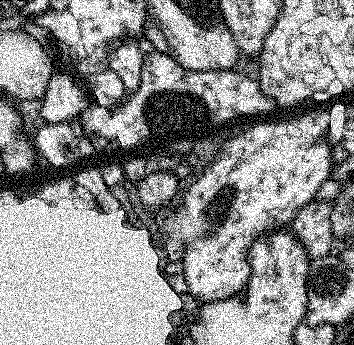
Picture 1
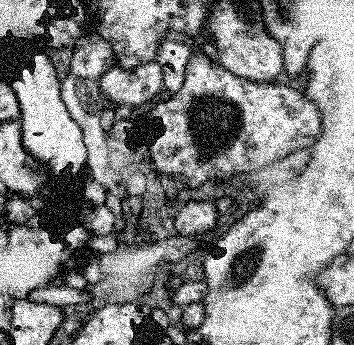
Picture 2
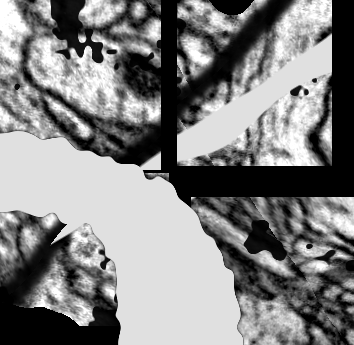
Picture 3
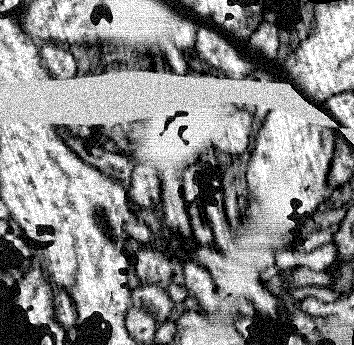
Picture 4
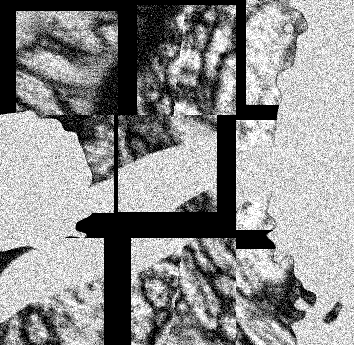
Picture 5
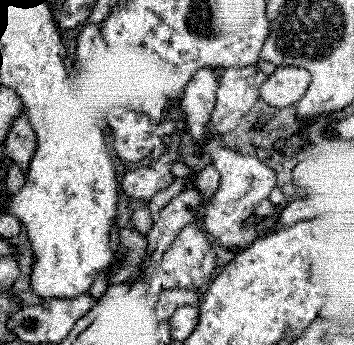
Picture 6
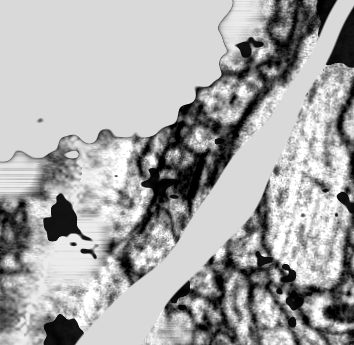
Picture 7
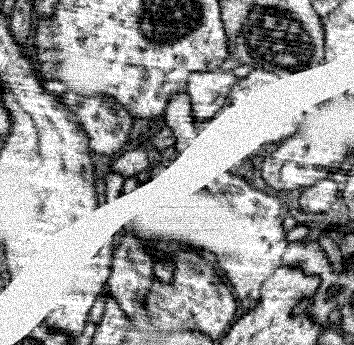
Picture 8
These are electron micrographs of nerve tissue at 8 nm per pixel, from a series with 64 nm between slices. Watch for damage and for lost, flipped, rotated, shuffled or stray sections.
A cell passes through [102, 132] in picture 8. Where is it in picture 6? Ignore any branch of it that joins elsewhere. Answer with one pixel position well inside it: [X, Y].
[134, 136]

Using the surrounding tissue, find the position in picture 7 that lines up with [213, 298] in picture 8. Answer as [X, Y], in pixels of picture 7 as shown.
[145, 244]

